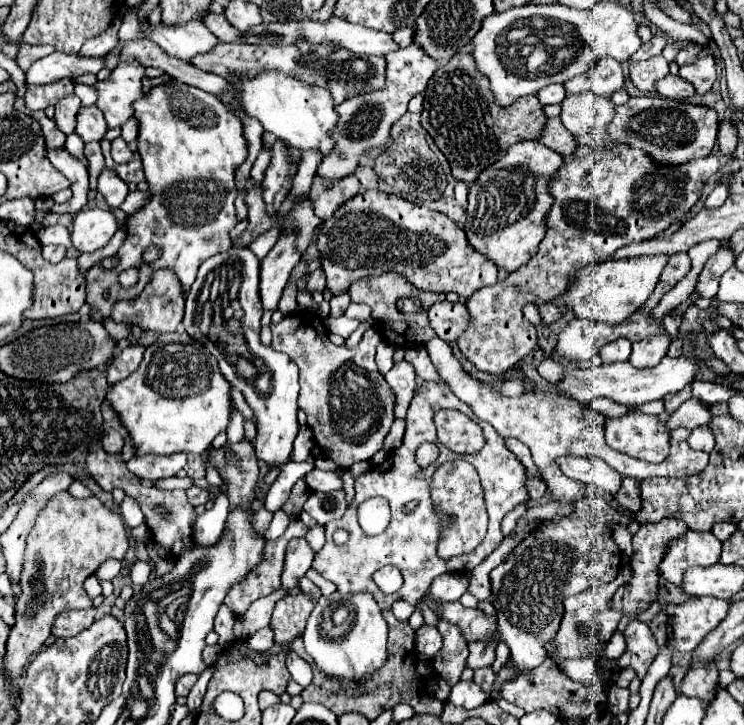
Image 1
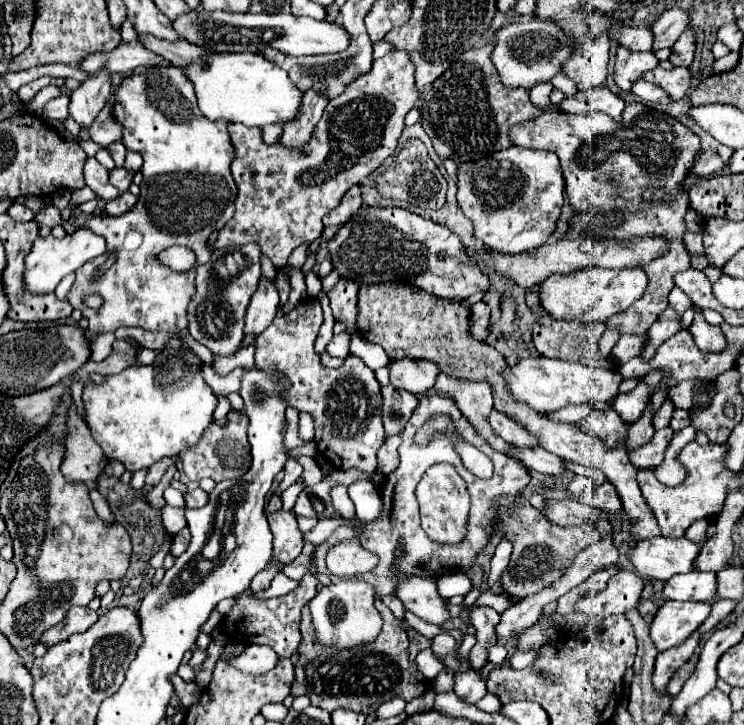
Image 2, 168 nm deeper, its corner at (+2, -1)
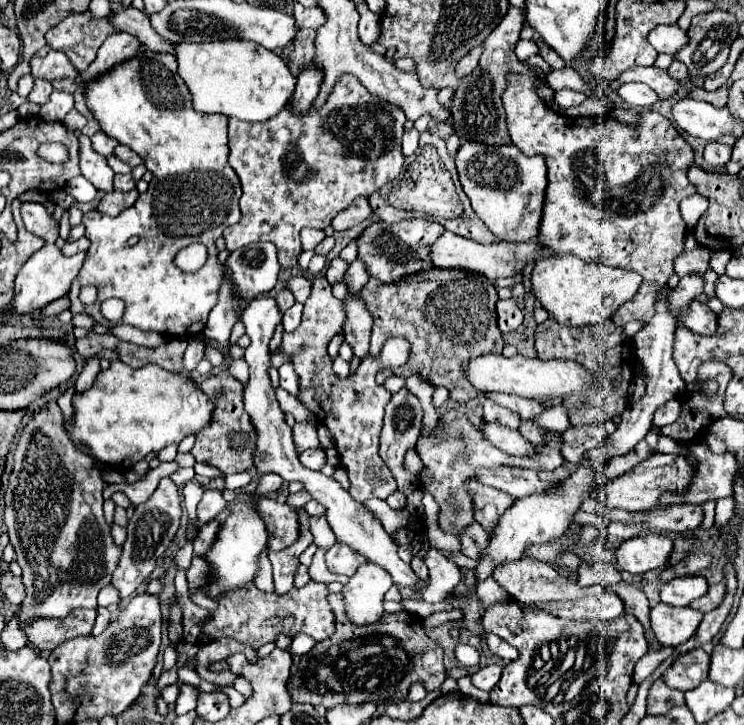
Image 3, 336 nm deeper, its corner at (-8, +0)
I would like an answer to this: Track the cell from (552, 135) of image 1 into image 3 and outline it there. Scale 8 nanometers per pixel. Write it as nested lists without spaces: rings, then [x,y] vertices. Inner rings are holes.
[[[511,74],[511,78],[507,80],[507,90],[503,92],[503,108],[507,112],[507,128],[509,128],[509,136],[511,142],[527,156],[543,156],[547,162],[547,194],[545,194],[545,204],[543,204],[543,218],[539,224],[539,234],[537,234],[537,242],[551,250],[553,254],[561,256],[561,254],[573,254],[577,258],[581,258],[583,262],[599,262],[605,266],[617,266],[623,270],[633,270],[637,274],[643,276],[643,280],[653,280],[651,284],[641,284],[639,286],[639,294],[635,294],[635,298],[631,298],[629,302],[621,305],[612,317],[617,326],[624,326],[633,318],[639,318],[643,322],[649,322],[655,314],[655,296],[657,290],[661,286],[667,284],[669,276],[673,274],[673,260],[683,252],[683,240],[685,240],[685,222],[681,218],[679,212],[679,202],[691,194],[695,194],[695,186],[687,180],[687,166],[693,162],[693,148],[691,144],[687,144],[681,134],[673,128],[673,124],[661,116],[659,112],[643,112],[641,124],[639,126],[627,126],[617,122],[611,116],[595,116],[595,118],[571,118],[571,116],[561,116],[555,110],[551,110],[535,92],[535,80],[531,78],[531,74]]]

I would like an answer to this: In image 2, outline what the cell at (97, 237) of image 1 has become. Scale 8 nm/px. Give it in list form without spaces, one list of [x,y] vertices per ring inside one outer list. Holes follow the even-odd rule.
[[[77,227],[73,233],[67,233],[61,239],[57,239],[53,235],[37,237],[37,241],[33,243],[31,253],[25,259],[25,285],[29,287],[31,293],[37,293],[37,295],[55,291],[55,287],[59,285],[59,281],[65,275],[77,271],[85,261],[95,259],[95,257],[103,255],[105,251],[107,251],[105,237],[89,231],[87,227]]]

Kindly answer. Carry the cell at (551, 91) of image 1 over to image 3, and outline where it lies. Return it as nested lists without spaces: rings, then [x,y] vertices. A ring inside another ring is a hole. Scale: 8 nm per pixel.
[[[557,90],[555,92],[555,102],[561,108],[571,108],[571,106],[579,106],[581,102],[587,100],[587,94],[583,92],[573,92],[573,90]]]

